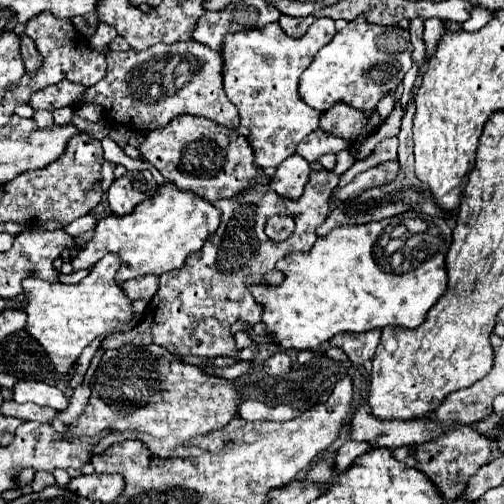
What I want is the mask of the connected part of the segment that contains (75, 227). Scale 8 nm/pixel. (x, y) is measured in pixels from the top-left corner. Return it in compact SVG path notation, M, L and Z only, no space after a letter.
M87 213L85 217L81 217L81 219L77 219L77 221L69 223L69 225L65 225L63 231L65 231L67 235L71 235L71 237L77 237L77 235L89 231L93 225L97 225L97 217L95 217L93 213Z

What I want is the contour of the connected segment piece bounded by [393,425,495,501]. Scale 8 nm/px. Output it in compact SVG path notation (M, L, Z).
M461 425L457 433L447 433L445 437L441 437L441 441L429 441L429 445L405 445L401 449L395 449L393 457L425 473L445 501L455 501L465 491L465 481L469 481L469 477L489 461L493 449L493 437L475 431L471 425Z

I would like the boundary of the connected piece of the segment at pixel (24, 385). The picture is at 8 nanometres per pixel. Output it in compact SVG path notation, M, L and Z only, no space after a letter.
M19 381L13 387L13 401L17 401L17 403L31 401L37 405L49 405L57 411L63 411L69 403L57 387L51 387L43 381L41 383L39 381Z

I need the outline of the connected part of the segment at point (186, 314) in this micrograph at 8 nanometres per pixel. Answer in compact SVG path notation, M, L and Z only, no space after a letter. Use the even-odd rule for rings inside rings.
M311 171L305 185L305 193L299 201L279 199L269 185L255 185L245 189L241 195L231 199L219 199L213 205L221 211L221 225L209 241L185 259L181 269L173 273L163 273L159 277L159 289L151 307L142 314L141 325L127 333L114 333L101 343L103 350L117 349L123 345L139 345L139 331L142 331L141 346L161 345L175 357L237 357L235 339L229 329L237 321L255 323L261 319L261 307L257 301L247 299L247 287L253 283L273 283L281 281L281 273L275 269L275 263L291 251L309 251L317 239L315 229L325 221L329 195L337 187L339 175L335 171ZM285 213L291 215L297 223L295 233L283 241L273 243L267 239L263 227L271 215Z

